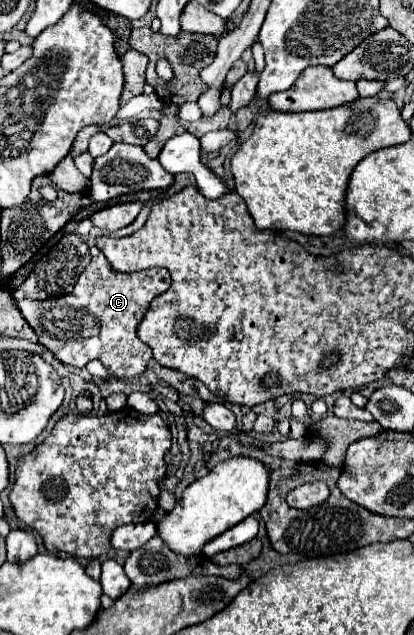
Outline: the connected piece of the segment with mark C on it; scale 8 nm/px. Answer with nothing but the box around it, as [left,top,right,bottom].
[18,246,170,378]

